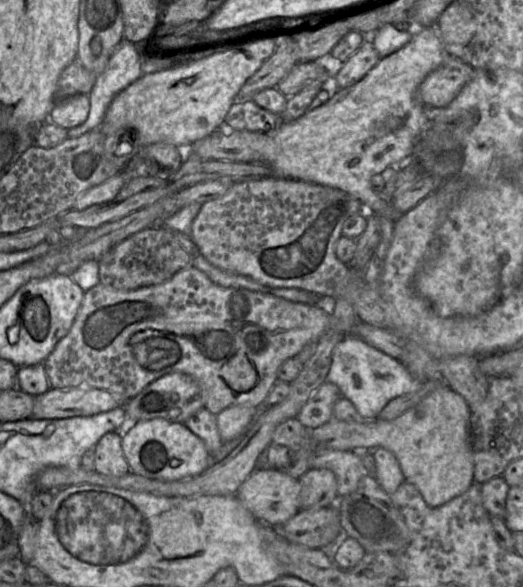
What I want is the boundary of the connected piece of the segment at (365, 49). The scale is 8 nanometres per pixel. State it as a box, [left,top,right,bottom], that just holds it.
[335,38,380,89]

